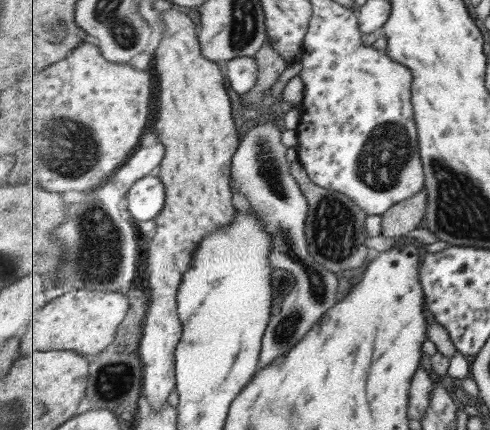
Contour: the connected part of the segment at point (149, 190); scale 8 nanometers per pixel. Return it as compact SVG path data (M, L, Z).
M148 175L131 188L127 203L137 222L155 221L166 205L165 184L159 176Z

